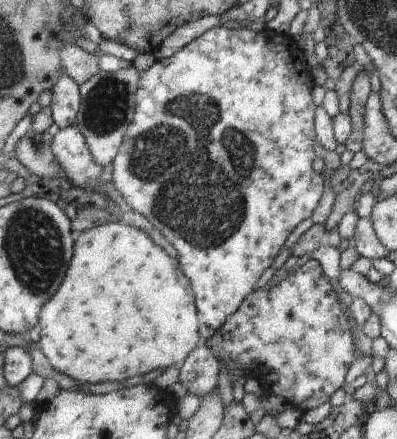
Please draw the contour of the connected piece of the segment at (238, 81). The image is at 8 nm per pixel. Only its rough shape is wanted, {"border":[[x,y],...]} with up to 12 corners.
{"border":[[288,33],[141,71],[111,161],[201,342],[324,193]]}

